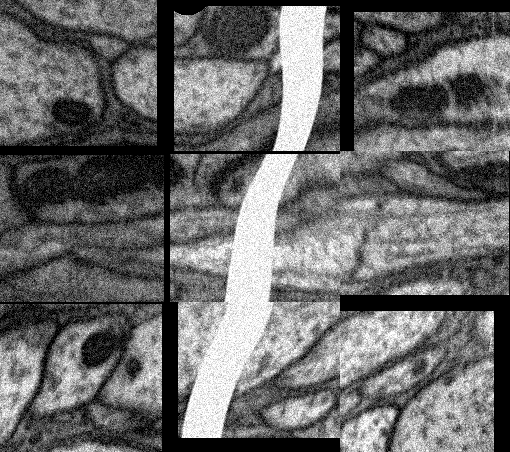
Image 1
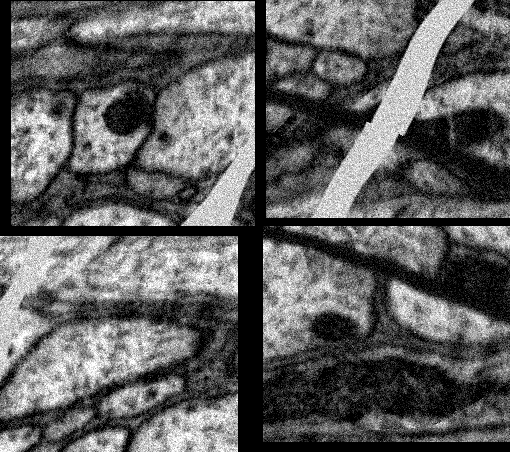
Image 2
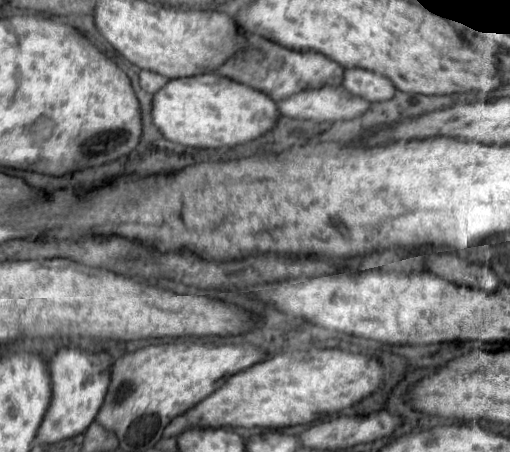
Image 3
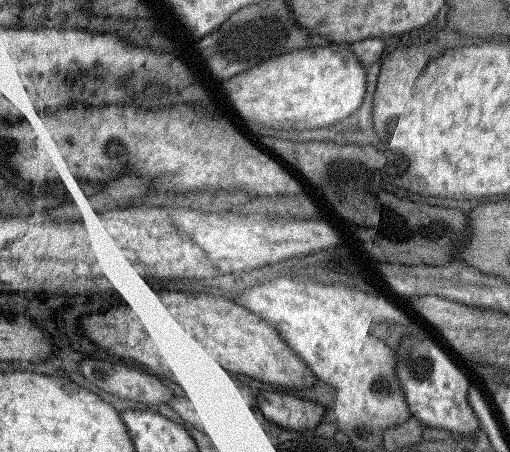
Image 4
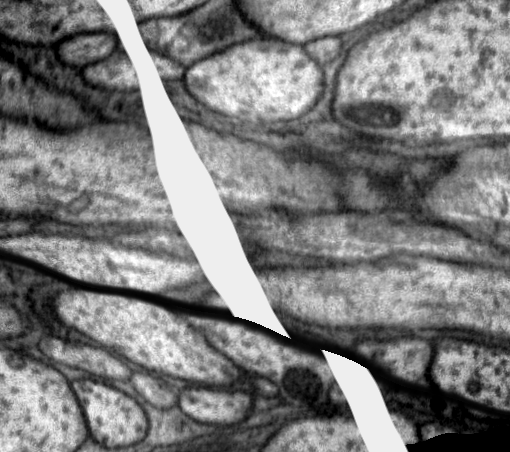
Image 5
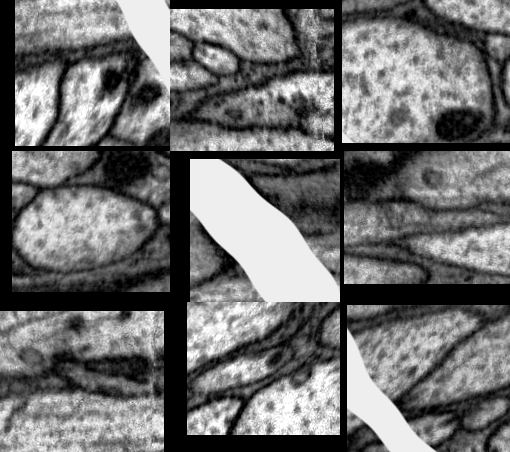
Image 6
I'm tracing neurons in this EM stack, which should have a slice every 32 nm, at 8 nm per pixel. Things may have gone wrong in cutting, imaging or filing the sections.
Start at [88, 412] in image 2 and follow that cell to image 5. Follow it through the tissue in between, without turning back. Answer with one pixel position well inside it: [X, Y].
[160, 395]

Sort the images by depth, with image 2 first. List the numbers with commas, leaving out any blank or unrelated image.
2, 1, 4, 6, 5, 3

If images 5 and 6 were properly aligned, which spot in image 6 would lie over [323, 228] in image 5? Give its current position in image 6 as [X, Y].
[357, 218]

